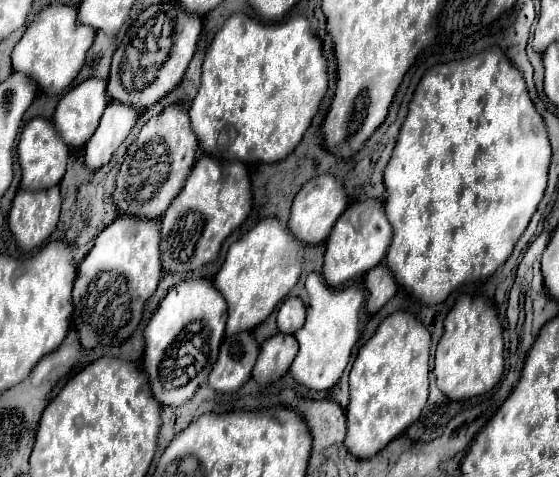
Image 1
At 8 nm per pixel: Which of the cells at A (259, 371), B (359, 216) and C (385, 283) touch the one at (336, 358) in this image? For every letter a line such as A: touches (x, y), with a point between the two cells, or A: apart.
A: touches (297, 351)
B: touches (331, 285)
C: touches (364, 300)

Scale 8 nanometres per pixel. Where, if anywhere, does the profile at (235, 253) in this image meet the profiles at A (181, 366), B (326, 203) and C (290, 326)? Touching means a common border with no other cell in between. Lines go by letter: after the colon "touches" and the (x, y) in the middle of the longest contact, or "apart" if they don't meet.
A: touches (224, 301)
B: touches (294, 236)
C: touches (281, 301)

